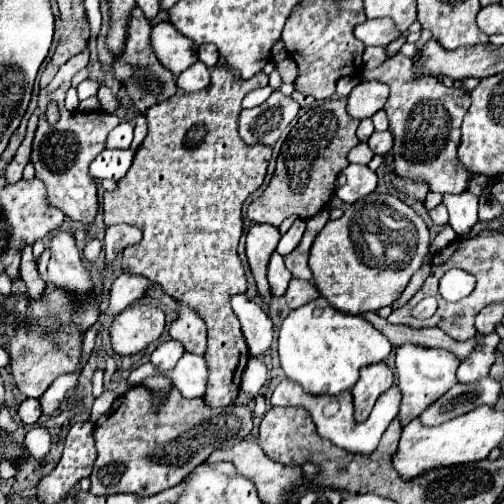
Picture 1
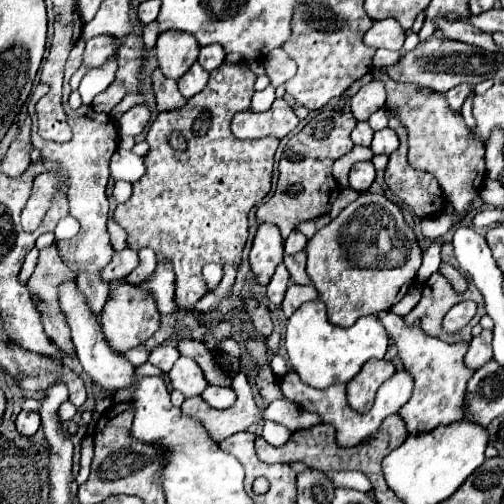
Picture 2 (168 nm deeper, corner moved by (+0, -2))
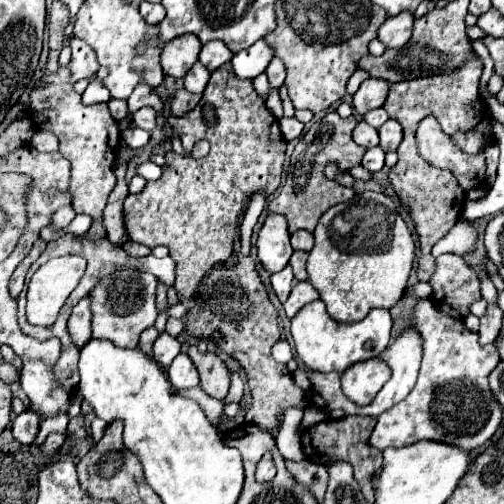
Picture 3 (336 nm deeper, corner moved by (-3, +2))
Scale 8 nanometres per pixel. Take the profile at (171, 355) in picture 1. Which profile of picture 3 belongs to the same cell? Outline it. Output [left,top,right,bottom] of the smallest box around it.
[154,332,180,368]

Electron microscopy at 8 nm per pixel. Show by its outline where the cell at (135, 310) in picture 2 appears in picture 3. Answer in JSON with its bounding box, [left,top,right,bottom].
[88,268,156,348]

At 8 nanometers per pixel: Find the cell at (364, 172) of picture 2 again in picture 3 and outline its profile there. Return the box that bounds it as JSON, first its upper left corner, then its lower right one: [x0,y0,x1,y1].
[362,146,386,172]

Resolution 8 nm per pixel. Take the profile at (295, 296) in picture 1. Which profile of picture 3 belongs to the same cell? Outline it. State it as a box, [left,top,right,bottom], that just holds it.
[282,282,318,318]

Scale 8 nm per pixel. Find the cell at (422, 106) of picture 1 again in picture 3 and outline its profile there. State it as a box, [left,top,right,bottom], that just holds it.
[416,116,486,190]

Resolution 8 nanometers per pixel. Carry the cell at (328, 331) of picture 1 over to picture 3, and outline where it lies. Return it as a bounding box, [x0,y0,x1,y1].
[292,300,390,372]

